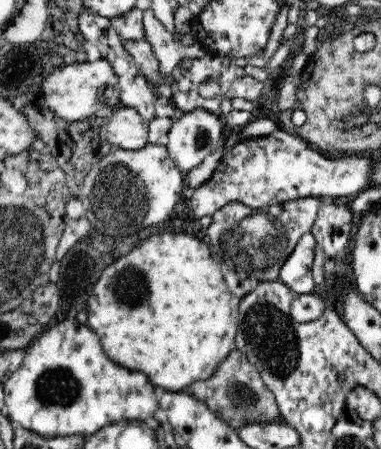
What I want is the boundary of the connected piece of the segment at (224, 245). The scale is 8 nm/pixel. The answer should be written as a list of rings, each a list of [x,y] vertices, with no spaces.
[[[321,197],[297,198],[279,205],[253,209],[241,202],[229,202],[212,217],[206,228],[217,260],[229,263],[240,278],[255,279],[257,283],[276,281],[283,262],[293,252],[295,244],[303,234],[310,232],[323,204],[330,202],[335,206],[348,206],[347,198],[338,197],[329,201]]]

